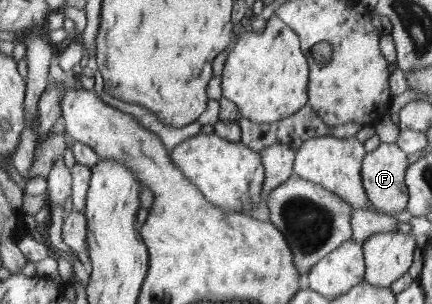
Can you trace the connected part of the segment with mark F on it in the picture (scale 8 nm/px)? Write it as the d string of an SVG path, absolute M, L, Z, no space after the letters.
M380 143L375 150L368 152L364 156L361 167L361 179L366 196L376 210L387 215L407 210L409 194L405 183L405 172L408 166L406 152L396 143Z

